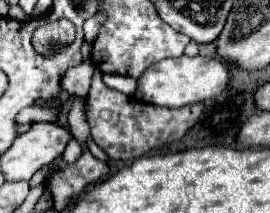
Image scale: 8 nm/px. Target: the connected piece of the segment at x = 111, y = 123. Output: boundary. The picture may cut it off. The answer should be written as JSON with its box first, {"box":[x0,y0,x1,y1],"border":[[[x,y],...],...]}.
{"box":[88,70,204,160],"border":[[[94,70],[90,100],[88,100],[88,124],[92,128],[92,140],[112,160],[136,160],[154,148],[172,144],[186,136],[194,124],[198,124],[204,112],[204,104],[190,104],[182,108],[166,108],[140,102],[134,96],[126,96],[118,90],[108,88],[102,82],[102,72]]]}

